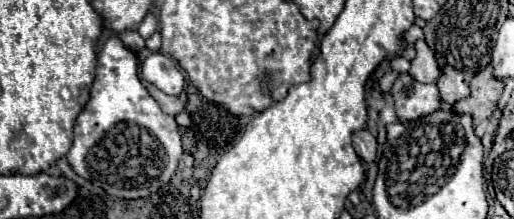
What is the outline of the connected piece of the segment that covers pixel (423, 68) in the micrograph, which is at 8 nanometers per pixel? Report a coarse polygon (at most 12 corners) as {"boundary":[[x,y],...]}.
{"boundary":[[425,40],[415,42],[417,56],[409,76],[437,82],[441,70]]}

